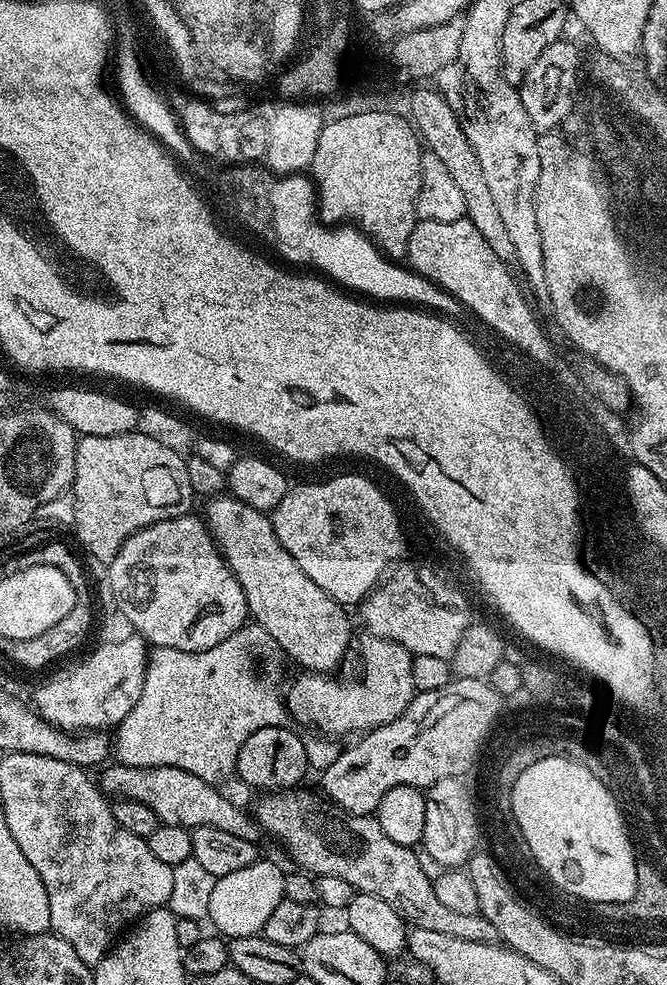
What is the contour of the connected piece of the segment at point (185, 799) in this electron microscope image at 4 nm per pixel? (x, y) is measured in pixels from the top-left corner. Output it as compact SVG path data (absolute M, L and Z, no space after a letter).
M119 762L109 763L104 770L105 772L98 776L98 784L105 793L116 798L137 800L150 806L150 810L154 810L161 824L182 826L189 830L198 826L218 826L218 830L226 830L238 838L255 841L261 839L262 829L255 819L249 813L247 816L230 797L223 796L217 785L198 778L198 774L190 774L186 770L168 766L135 768Z

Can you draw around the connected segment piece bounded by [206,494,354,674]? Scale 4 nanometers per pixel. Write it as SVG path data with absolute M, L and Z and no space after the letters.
M230 494L209 499L207 504L208 531L212 533L216 547L224 555L224 560L246 594L251 619L259 624L262 630L266 630L266 634L270 634L277 649L280 647L294 663L301 664L301 669L325 674L335 673L335 668L343 662L348 647L351 644L353 647L354 644L352 624L344 613L347 612L345 605L330 598L330 594L326 594L326 590L322 590L318 582L310 582L310 578L306 578L306 570L302 570L302 566L298 566L298 562L294 562L294 558L290 558L290 554L278 542L278 534L274 534L272 521L265 513L254 510L254 506L246 506Z

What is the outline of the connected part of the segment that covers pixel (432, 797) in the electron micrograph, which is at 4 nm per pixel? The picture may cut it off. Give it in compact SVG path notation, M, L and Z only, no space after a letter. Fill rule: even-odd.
M442 778L424 792L426 830L422 848L429 851L436 861L442 862L445 870L463 869L473 852L477 851L479 844L476 843L480 840L480 830L482 834L477 801L468 793L464 783L465 781L460 778Z

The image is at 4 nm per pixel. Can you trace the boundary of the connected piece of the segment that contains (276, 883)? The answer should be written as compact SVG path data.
M257 858L243 870L219 877L214 886L214 894L210 894L210 910L207 915L207 919L212 920L213 926L217 928L213 929L228 938L263 933L266 918L270 918L274 906L285 899L285 875L285 869L280 869L274 861Z

